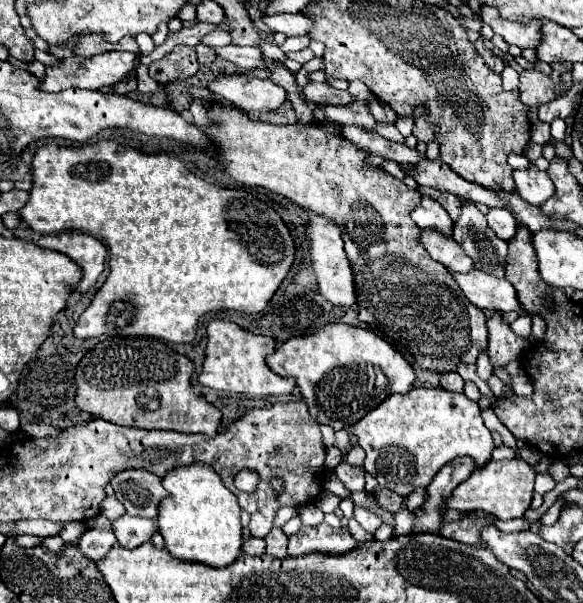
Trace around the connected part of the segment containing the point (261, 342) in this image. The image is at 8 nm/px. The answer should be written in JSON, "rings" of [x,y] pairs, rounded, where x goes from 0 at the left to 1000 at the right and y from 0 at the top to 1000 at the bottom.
{"rings":[[[362,531],[355,541],[352,600],[338,630],[365,647],[417,650],[434,660],[461,653],[496,653],[506,640],[506,630],[475,624],[458,610],[455,590],[465,584],[472,584],[472,564],[465,557],[441,557],[389,531]]]}

